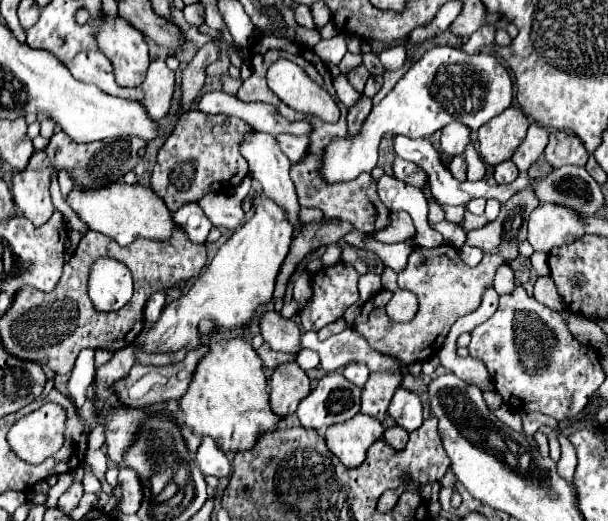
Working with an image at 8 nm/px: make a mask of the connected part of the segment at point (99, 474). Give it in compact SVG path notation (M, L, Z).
M101 449L95 451L87 450L84 462L92 467L94 476L102 485L102 491L108 495L112 495L113 488L110 486L110 484L108 484L105 478L105 473L107 471L106 454L104 454Z

